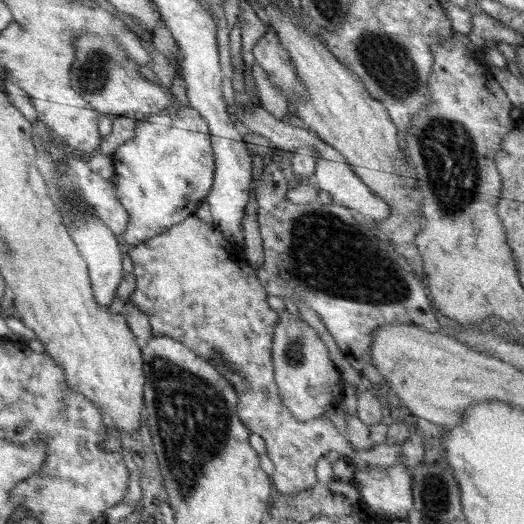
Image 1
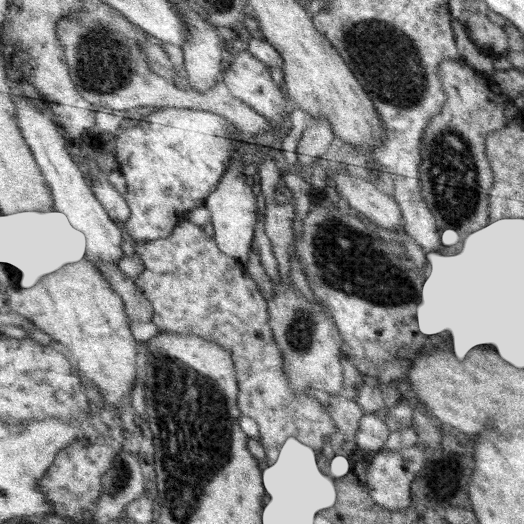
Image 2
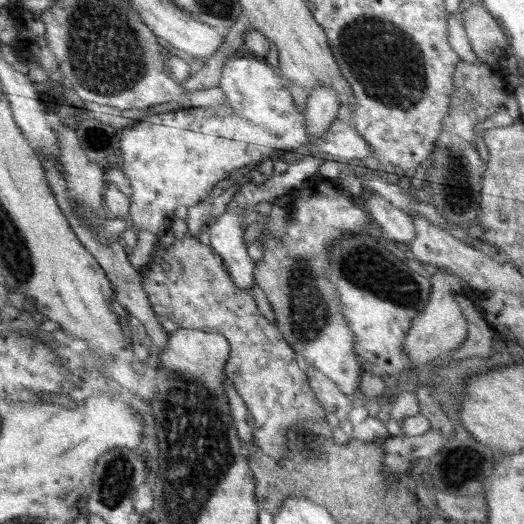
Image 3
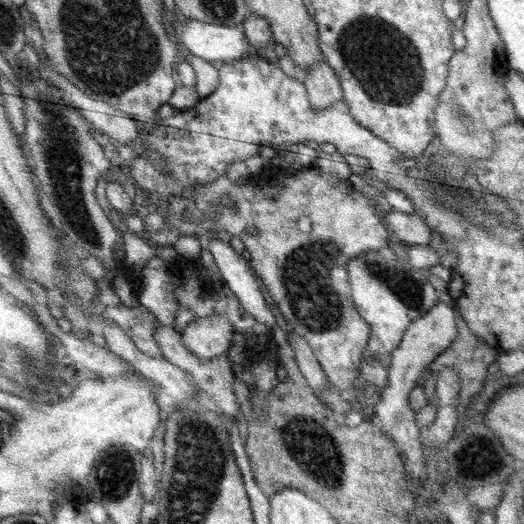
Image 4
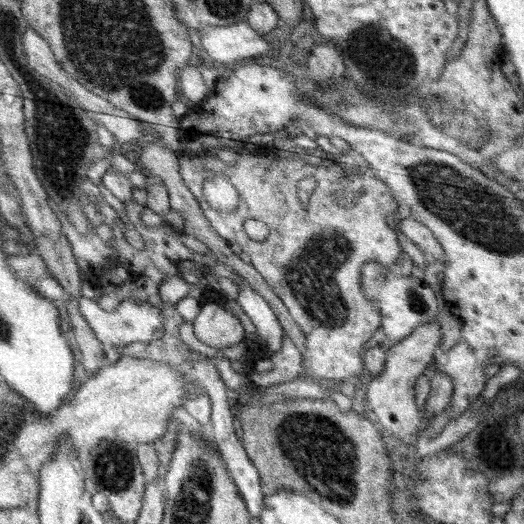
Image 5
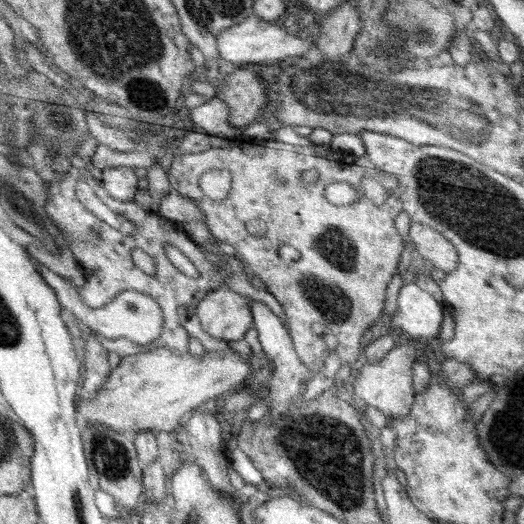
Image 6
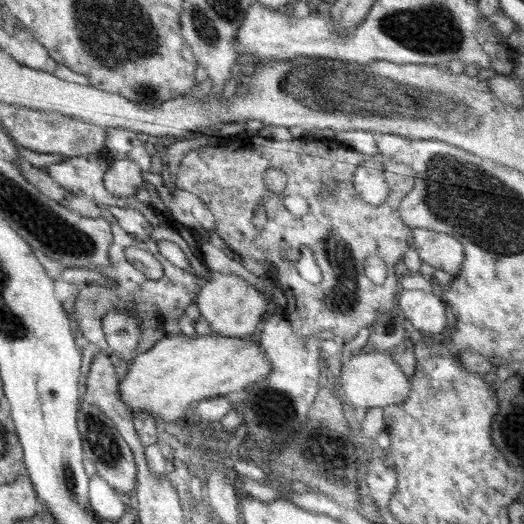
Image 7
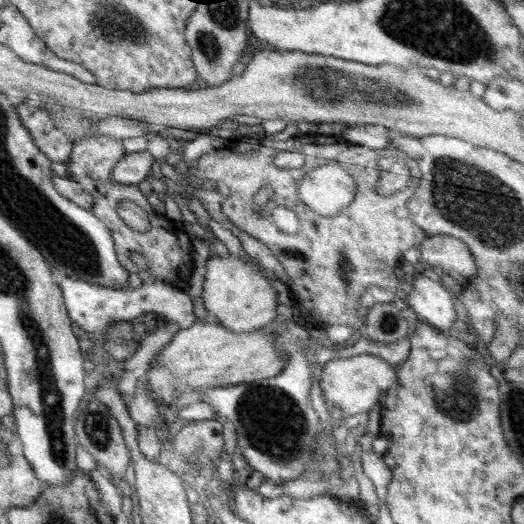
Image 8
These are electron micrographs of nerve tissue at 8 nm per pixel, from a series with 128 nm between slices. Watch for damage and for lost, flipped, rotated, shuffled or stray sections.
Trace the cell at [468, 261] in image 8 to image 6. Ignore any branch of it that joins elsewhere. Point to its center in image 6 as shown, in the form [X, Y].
[440, 254]

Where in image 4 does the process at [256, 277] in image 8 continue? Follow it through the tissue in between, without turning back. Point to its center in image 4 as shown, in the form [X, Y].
[209, 337]

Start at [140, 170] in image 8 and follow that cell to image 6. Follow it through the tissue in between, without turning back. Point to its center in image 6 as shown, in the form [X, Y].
[122, 183]

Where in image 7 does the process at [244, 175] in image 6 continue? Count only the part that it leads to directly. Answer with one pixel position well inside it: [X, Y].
[342, 231]

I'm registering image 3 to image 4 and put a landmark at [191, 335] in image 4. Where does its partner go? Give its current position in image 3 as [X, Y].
[191, 335]

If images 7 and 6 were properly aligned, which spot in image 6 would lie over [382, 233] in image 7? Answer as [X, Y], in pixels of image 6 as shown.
[382, 233]

